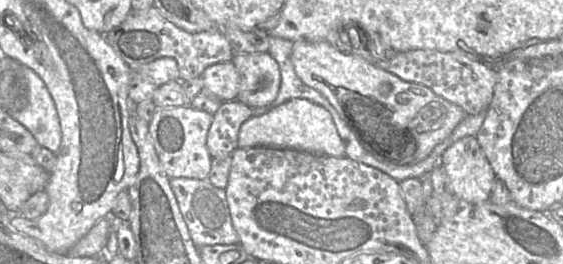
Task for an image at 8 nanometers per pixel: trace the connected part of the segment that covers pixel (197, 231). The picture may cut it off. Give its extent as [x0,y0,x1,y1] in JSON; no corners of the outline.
[170,178,240,245]

